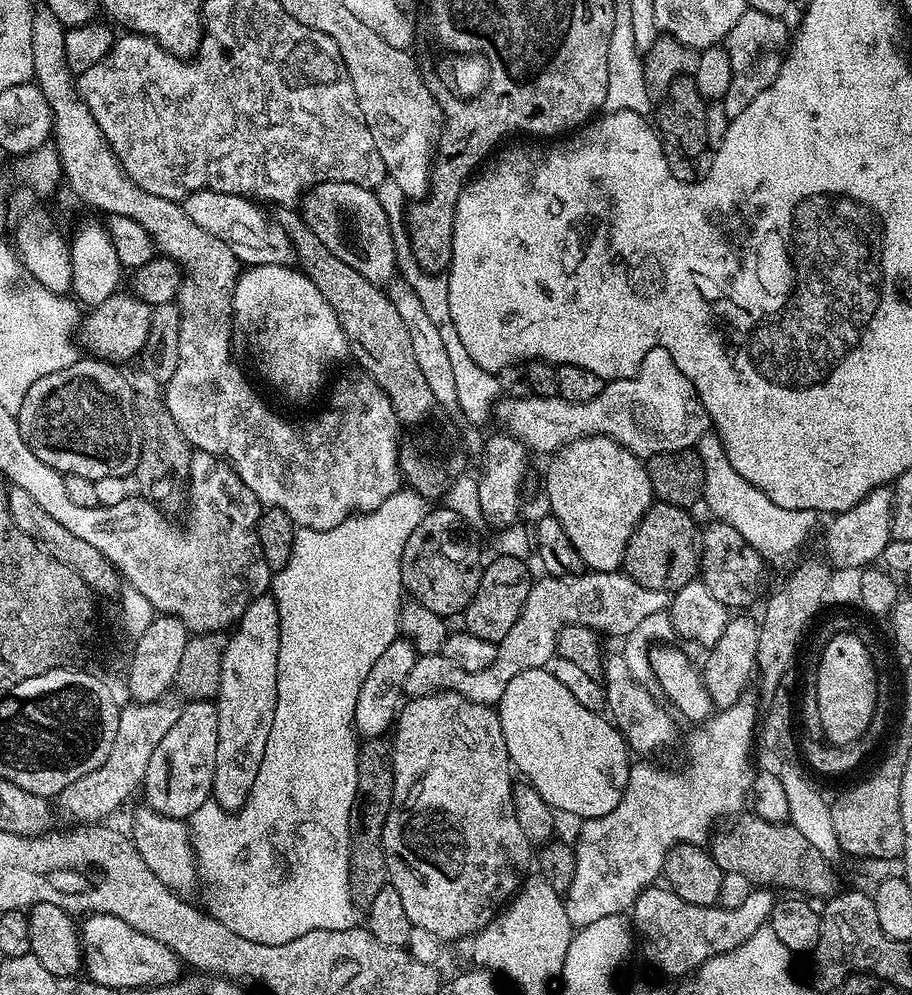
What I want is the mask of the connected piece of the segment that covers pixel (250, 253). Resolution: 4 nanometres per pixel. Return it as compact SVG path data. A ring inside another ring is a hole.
M191 192L182 201L184 215L191 218L206 234L214 234L236 255L237 261L244 266L257 264L282 264L291 265L294 260L292 243L276 224L271 215L263 212L261 205L255 199L239 195L234 192Z

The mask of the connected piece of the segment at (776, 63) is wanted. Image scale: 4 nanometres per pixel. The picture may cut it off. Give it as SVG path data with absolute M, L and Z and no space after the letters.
M745 10L728 31L726 47L730 54L730 70L734 70L730 90L726 90L722 101L728 117L742 114L742 110L746 110L746 106L750 106L750 102L754 102L754 98L758 98L758 94L778 78L790 48L790 28L788 32L784 22L778 16Z

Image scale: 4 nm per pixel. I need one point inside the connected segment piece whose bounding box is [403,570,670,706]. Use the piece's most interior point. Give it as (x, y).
(611, 602)

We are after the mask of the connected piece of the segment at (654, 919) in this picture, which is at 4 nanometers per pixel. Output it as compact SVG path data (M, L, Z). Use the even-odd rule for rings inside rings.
M652 886L643 891L636 899L634 905L634 928L638 933L638 944L644 947L644 956L660 972L665 972L668 976L691 977L696 969L701 968L711 956L721 956L723 952L734 950L742 946L760 928L769 923L773 897L768 897L764 890L753 890L746 902L742 903L738 909L726 909L721 906L703 908L688 904L678 894L667 886Z

